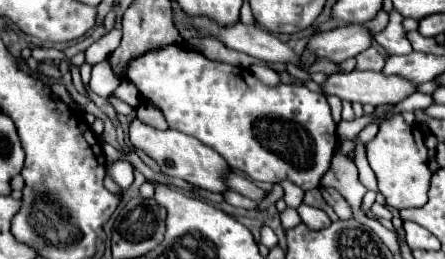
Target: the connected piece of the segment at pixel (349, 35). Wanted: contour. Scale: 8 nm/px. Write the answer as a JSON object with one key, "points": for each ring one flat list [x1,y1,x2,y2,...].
{"points":[[349,24,311,36,307,48,311,48,317,56,333,58,333,62,343,62,367,50,371,42,373,38,365,24]]}

